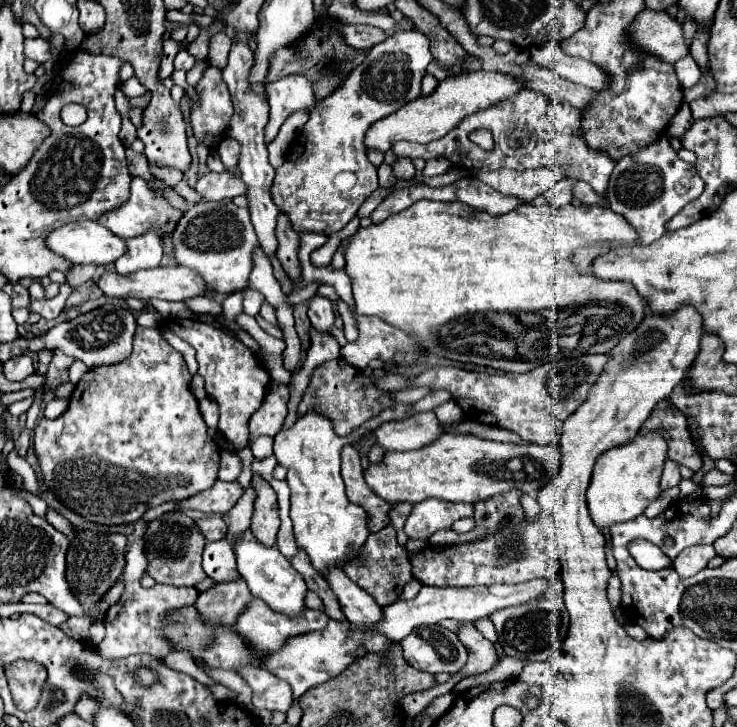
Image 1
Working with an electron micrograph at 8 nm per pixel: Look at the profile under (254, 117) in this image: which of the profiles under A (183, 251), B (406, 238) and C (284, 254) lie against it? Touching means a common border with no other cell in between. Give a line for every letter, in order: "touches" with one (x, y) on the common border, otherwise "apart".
A: touches (253, 227)
B: apart
C: touches (275, 233)

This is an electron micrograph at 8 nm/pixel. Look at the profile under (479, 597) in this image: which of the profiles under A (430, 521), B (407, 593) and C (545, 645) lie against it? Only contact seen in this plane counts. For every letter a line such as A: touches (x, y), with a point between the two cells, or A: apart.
A: apart
B: touches (413, 597)
C: touches (520, 602)

